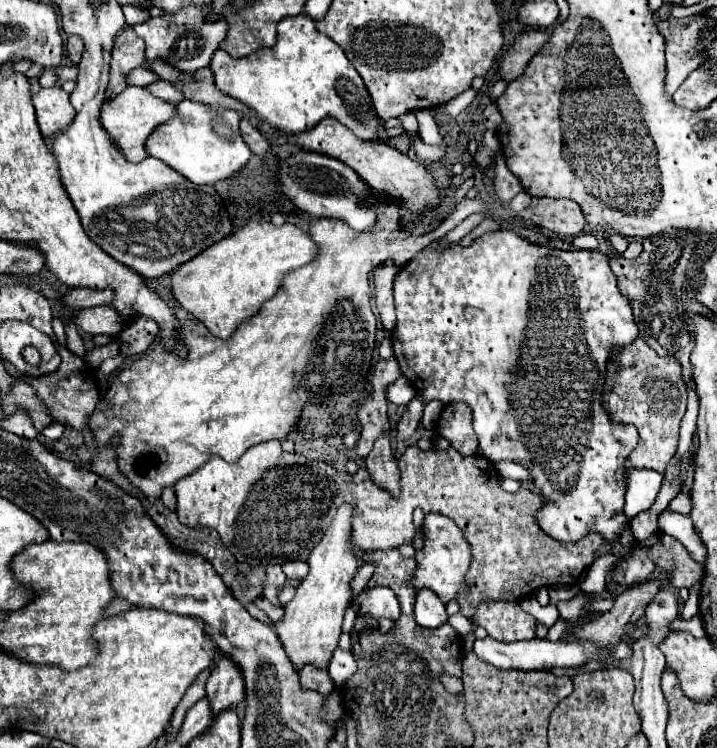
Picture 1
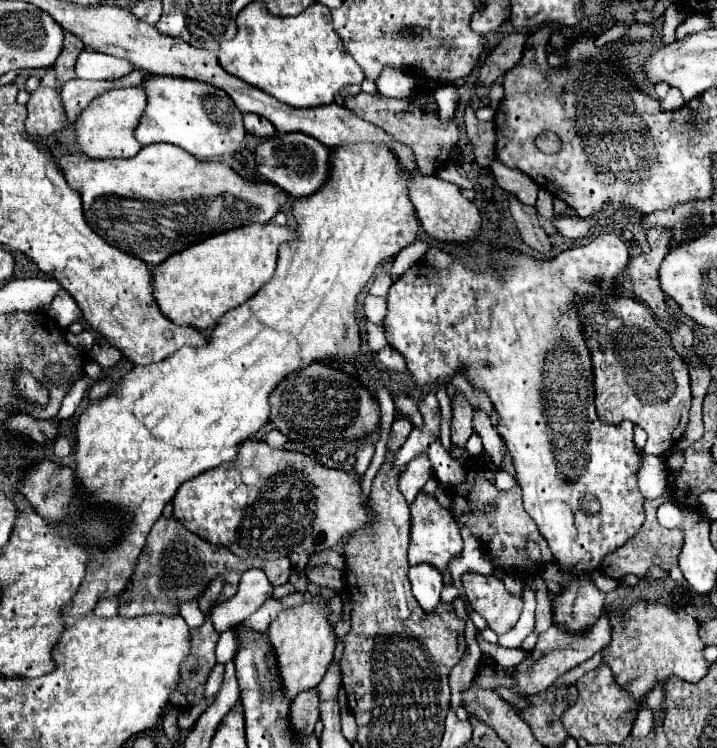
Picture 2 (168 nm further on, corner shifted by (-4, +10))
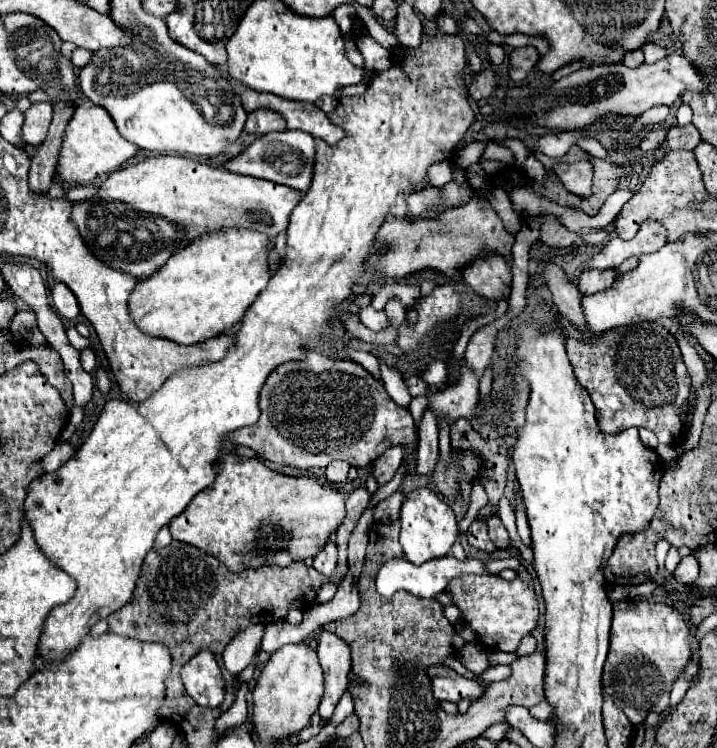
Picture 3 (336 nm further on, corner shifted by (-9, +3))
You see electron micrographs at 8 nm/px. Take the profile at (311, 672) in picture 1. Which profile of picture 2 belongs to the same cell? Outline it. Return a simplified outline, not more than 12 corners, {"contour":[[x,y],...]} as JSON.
{"contour":[[317,688],[293,700],[293,728],[313,732],[319,722]]}

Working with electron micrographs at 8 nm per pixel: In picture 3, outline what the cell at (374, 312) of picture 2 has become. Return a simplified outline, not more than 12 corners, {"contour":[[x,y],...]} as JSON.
{"contour":[[389,280],[374,295],[372,307],[399,298],[407,309],[420,297],[420,286]]}

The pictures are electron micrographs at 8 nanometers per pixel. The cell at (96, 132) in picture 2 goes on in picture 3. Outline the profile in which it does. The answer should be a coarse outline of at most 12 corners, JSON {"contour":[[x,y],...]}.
{"contour":[[84,99],[54,177],[94,183],[134,157],[106,109]]}

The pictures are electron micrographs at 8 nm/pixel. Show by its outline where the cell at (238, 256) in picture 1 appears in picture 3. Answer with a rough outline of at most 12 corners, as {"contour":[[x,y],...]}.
{"contour":[[200,235],[128,303],[180,345],[242,321],[268,285],[266,235]]}

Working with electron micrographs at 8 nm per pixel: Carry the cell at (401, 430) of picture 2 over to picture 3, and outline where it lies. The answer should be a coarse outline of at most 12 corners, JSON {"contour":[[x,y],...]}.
{"contour":[[390,447],[372,463],[378,485],[394,477],[404,459],[402,447]]}

